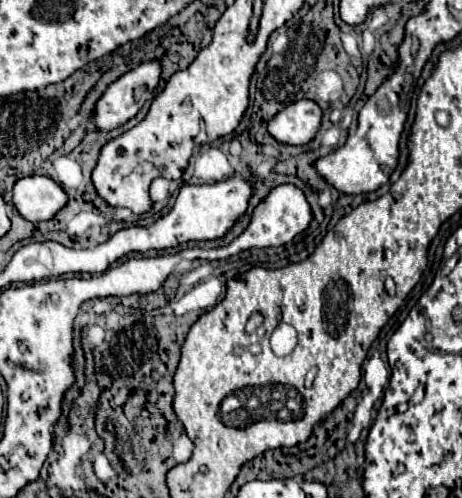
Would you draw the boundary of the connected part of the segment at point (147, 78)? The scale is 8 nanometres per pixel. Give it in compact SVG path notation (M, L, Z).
M154 60L154 62L148 62L148 64L140 64L138 68L126 72L124 76L120 76L118 80L114 80L106 92L96 100L94 104L94 110L92 110L92 124L94 124L94 130L102 130L102 132L108 132L108 130L114 130L118 126L122 126L124 122L128 122L130 118L136 116L136 112L142 108L142 104L152 96L156 84L160 80L160 62Z

